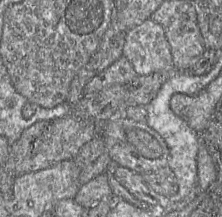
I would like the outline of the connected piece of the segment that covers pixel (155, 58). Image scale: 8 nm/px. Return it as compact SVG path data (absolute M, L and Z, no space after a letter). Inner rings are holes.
M151 18L127 32L123 56L130 61L139 76L176 71L163 27Z

